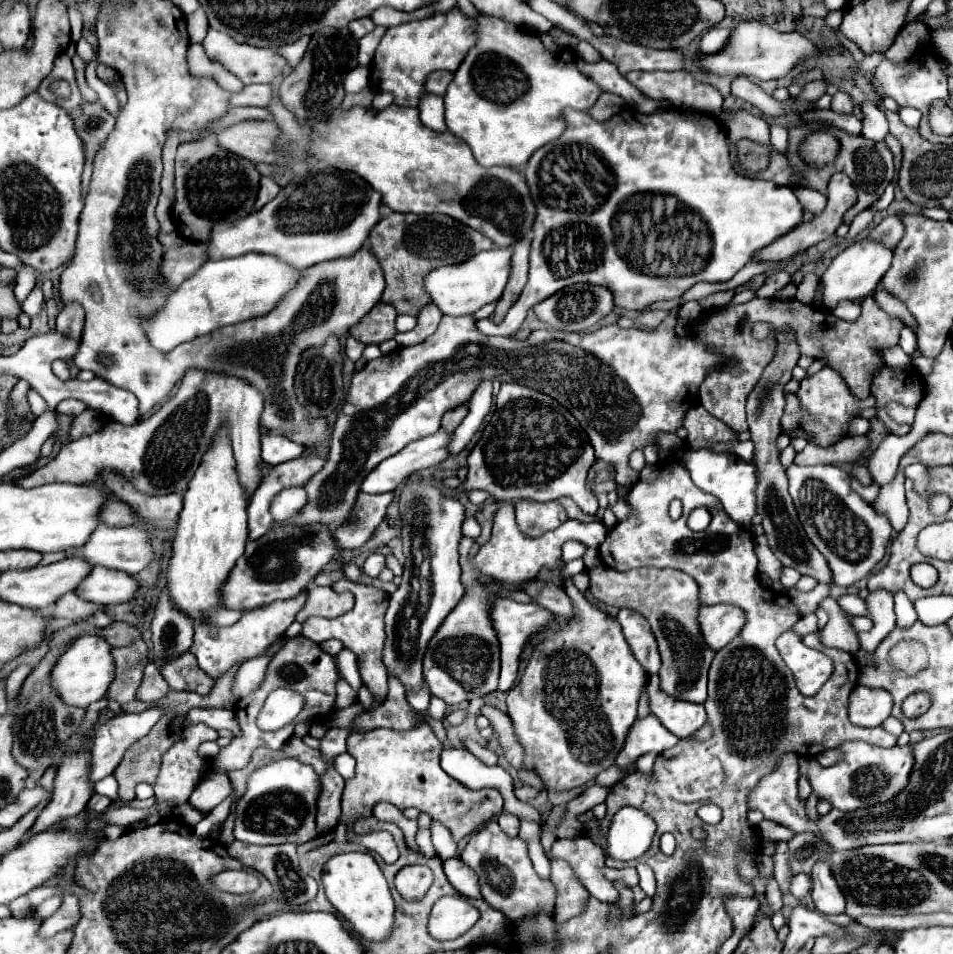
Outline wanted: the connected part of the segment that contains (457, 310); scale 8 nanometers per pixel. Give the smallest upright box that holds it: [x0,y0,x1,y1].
[423,249,511,317]

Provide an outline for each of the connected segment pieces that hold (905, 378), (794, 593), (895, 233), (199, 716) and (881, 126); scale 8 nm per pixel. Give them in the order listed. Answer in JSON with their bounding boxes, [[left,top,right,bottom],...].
[[871,365,925,435],[789,584,829,615],[865,215,903,249],[185,707,239,733],[861,103,889,139]]

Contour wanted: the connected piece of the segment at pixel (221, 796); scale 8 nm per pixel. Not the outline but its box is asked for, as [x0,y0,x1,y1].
[189,773,231,813]

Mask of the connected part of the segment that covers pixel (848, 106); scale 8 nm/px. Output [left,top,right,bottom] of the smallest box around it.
[831,93,853,115]

